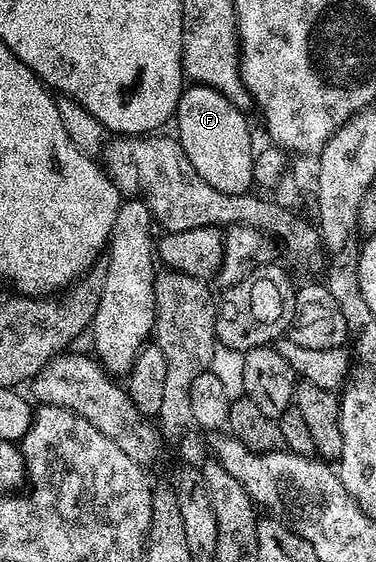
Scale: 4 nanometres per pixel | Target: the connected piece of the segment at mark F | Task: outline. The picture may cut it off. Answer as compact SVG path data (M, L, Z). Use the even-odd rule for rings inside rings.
M193 84L181 93L175 113L176 139L187 154L195 174L223 194L246 195L254 187L253 161L255 147L249 133L246 113L228 100L222 92L206 84Z

